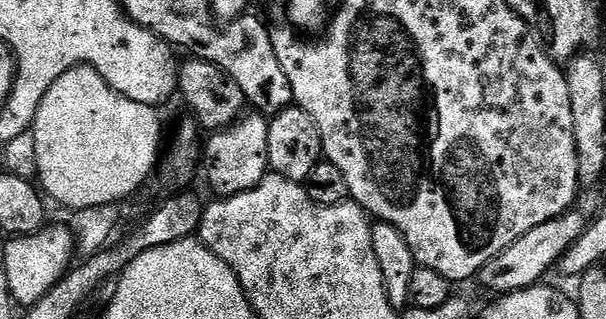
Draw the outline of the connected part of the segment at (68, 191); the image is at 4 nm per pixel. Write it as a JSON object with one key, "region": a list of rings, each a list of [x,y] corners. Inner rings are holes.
{"region":[[[93,68],[67,70],[47,90],[31,129],[44,195],[73,212],[91,206],[120,205],[124,196],[148,182],[156,164],[158,167],[157,155],[162,155],[163,146],[161,150],[157,112],[152,104],[135,102],[116,92]]]}

